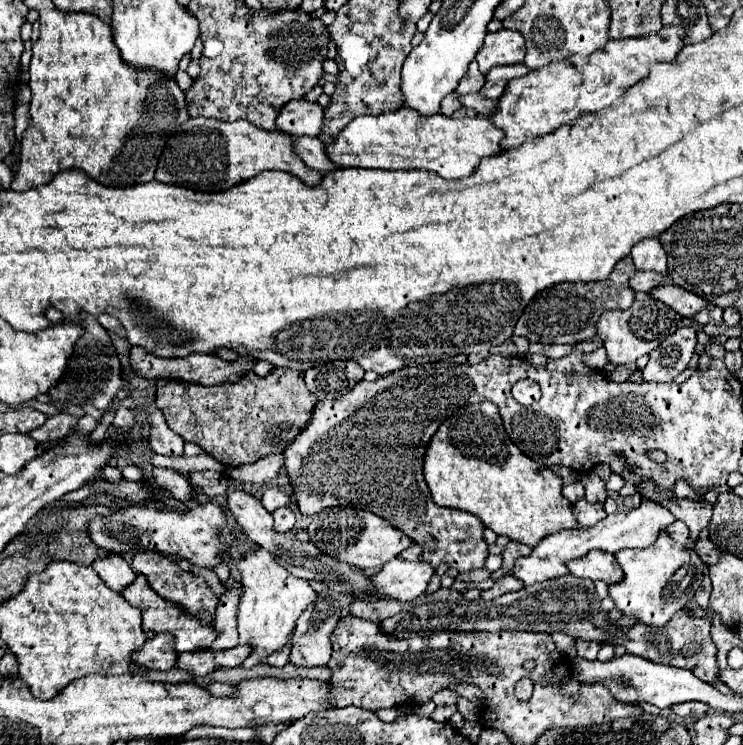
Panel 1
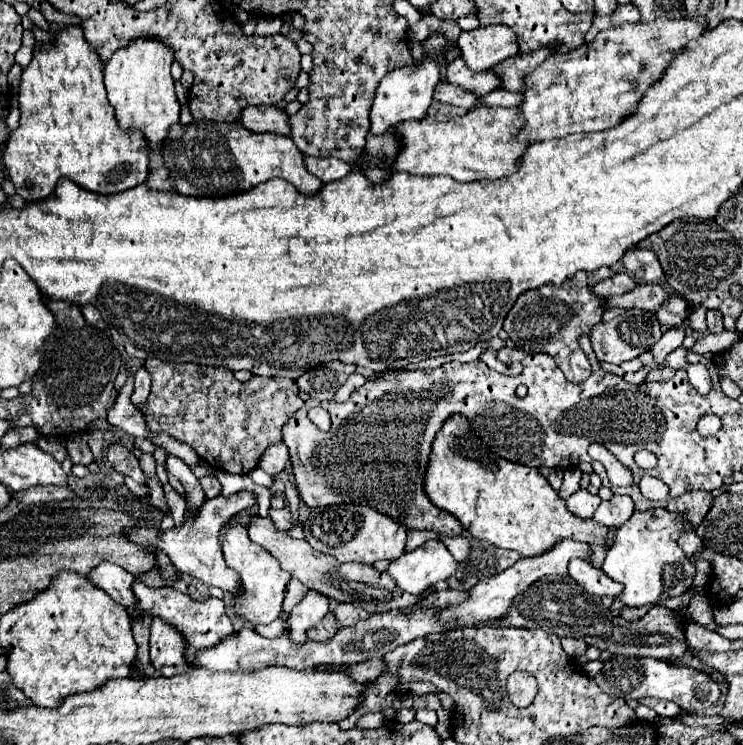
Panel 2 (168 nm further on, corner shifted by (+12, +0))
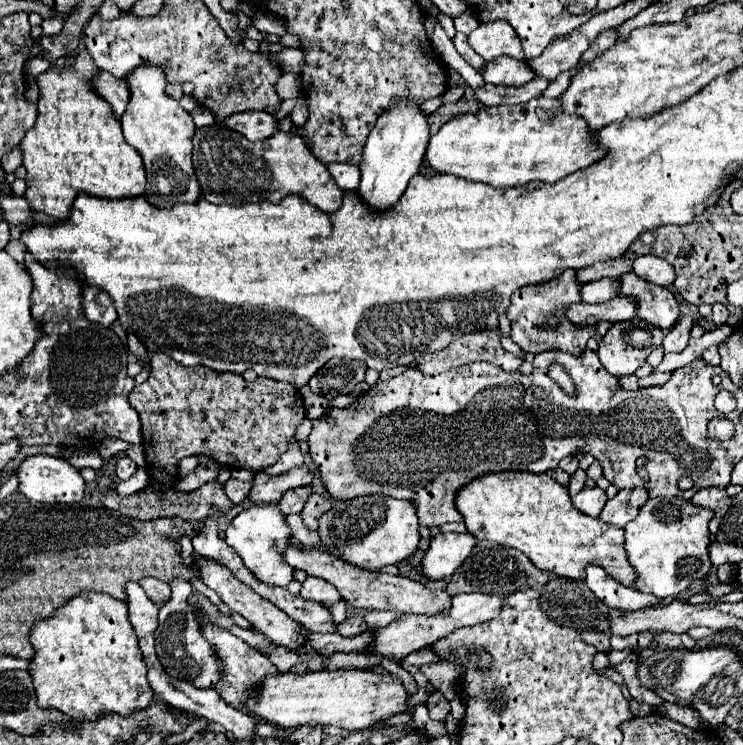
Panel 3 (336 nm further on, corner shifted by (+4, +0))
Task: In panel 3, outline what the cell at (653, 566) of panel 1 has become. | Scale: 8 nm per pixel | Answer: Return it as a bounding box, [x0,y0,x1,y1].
[626,498,712,598]

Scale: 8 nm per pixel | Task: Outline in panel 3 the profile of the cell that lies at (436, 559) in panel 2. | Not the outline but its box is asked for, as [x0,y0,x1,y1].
[420,532,476,580]

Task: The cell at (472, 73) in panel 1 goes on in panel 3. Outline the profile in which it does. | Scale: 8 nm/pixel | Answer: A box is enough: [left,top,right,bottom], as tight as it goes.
[480,56,534,86]

